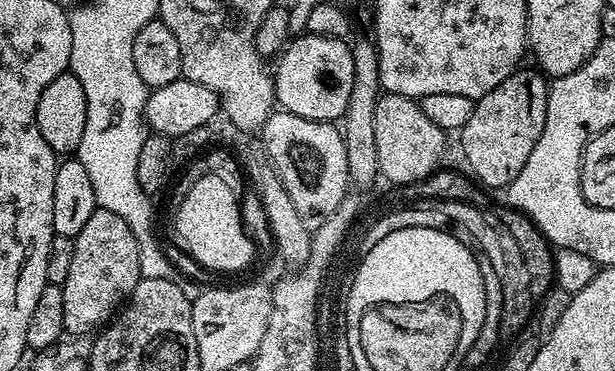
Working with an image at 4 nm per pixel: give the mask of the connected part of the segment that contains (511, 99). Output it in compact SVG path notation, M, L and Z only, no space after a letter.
M532 70L512 71L503 82L495 85L495 89L491 89L491 93L476 100L471 113L471 121L467 121L467 125L463 125L460 129L459 138L461 138L461 151L465 154L465 163L473 170L472 178L482 188L504 189L509 186L511 181L515 181L515 177L519 177L523 165L527 165L527 157L531 157L531 149L535 149L535 141L539 141L539 133L543 133L543 121L547 121L549 83L540 70Z

